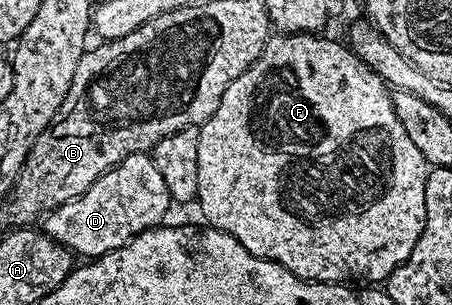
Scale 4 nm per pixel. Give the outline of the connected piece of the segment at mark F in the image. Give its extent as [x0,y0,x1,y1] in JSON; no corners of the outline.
[197,33,429,283]

